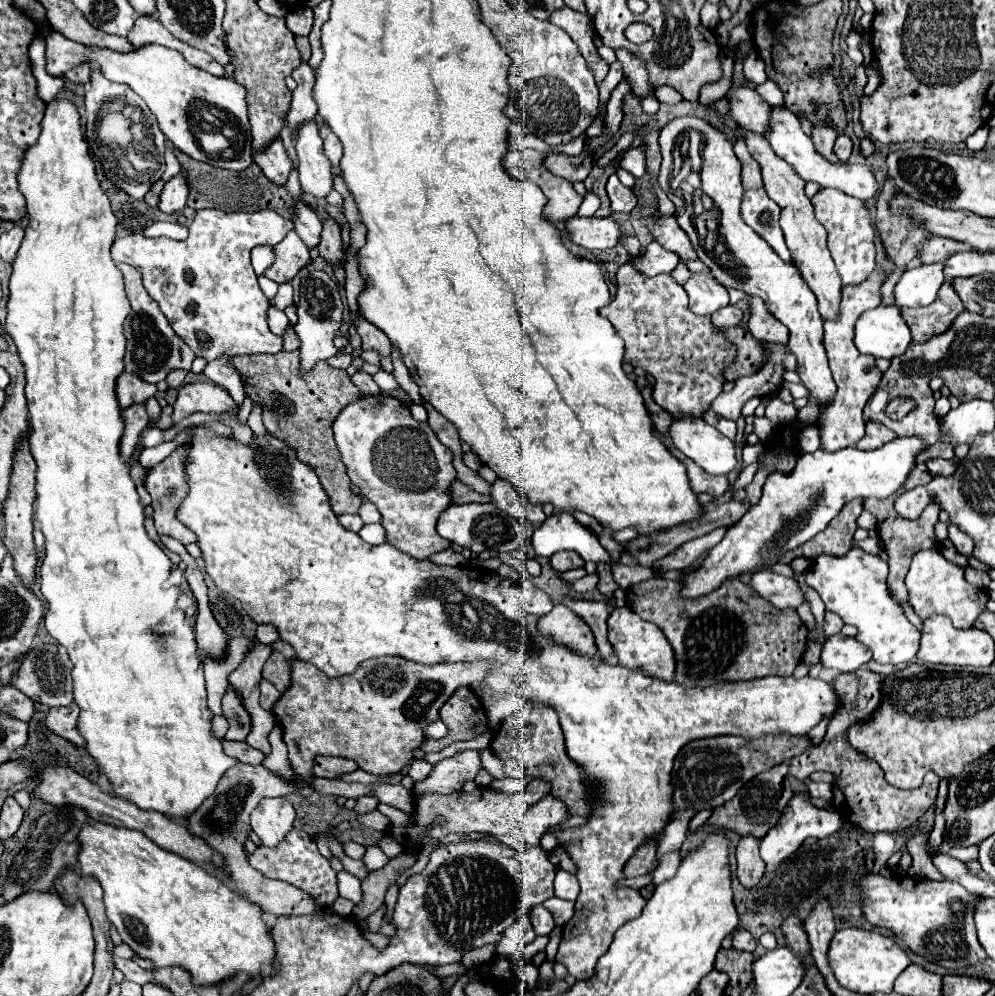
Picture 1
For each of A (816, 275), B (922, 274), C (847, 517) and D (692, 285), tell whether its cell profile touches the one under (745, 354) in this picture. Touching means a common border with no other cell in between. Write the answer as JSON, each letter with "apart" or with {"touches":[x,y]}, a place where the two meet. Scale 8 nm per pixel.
{"A":"apart","B":"apart","C":"apart","D":"apart"}

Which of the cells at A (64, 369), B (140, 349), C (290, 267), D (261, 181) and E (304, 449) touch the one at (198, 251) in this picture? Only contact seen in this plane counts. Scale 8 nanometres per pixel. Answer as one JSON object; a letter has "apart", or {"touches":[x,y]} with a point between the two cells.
{"A":{"touches":[110,252]},"B":{"touches":[159,307]},"C":{"touches":[282,239]},"D":{"touches":[245,211]},"E":{"touches":[256,353]}}

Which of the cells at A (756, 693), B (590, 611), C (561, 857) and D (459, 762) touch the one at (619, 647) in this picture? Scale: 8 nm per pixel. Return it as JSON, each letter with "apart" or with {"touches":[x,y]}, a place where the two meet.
{"A":{"touches":[646,672]},"B":{"touches":[607,632]},"C":"apart","D":"apart"}

